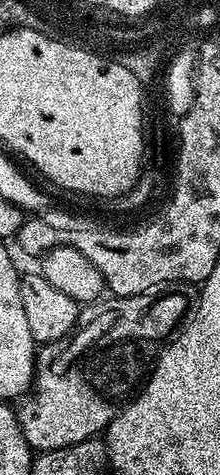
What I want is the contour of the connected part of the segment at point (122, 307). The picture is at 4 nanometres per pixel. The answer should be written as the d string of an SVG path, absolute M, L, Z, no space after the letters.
M175 281L149 293L131 297L111 296L110 301L99 299L81 310L80 324L61 346L63 349L59 353L57 344L41 346L36 353L33 386L21 398L22 406L16 409L18 422L22 424L31 450L47 453L60 447L72 447L105 431L110 420L120 412L120 403L129 402L137 394L163 349L178 338L179 331L184 327L184 318L194 312L198 295L199 290L191 282Z

